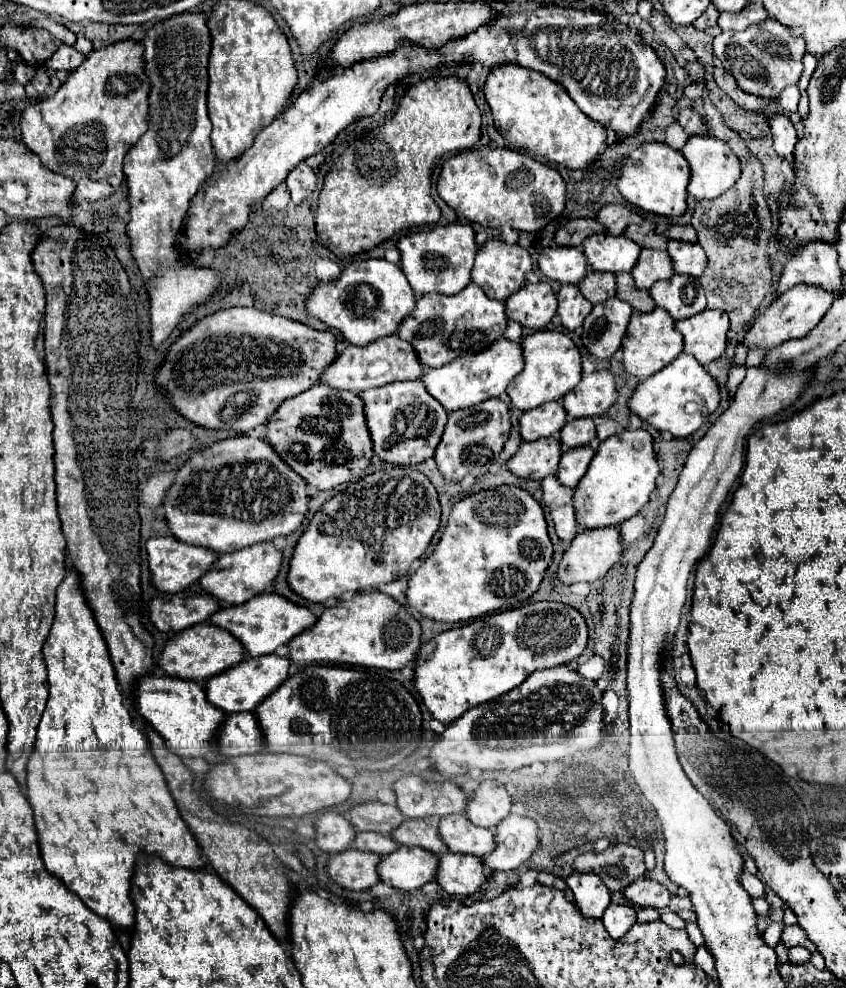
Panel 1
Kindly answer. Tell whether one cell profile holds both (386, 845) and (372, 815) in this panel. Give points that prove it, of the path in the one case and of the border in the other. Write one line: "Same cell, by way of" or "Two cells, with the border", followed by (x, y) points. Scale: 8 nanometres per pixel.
Two cells, with the border (357, 831), (372, 831), (379, 832), (380, 834), (392, 835)

